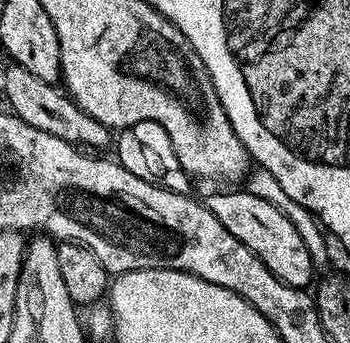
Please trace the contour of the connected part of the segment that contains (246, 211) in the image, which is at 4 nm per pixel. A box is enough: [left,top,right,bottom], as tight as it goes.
[205,191,316,289]

